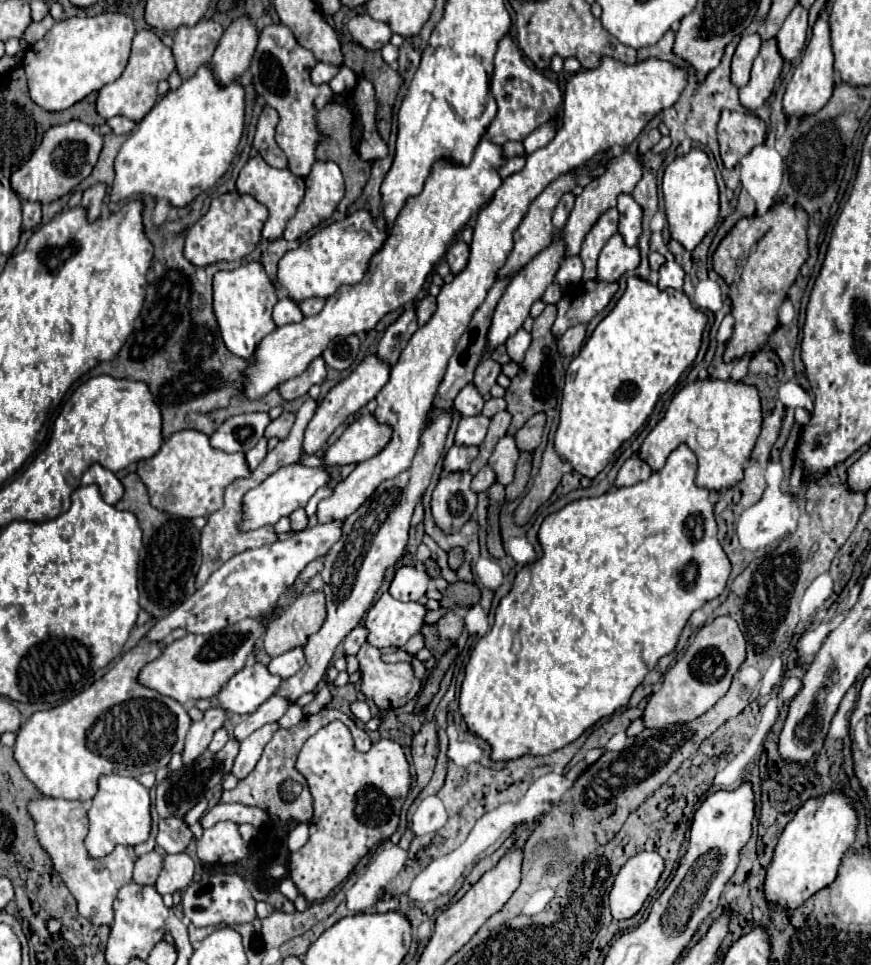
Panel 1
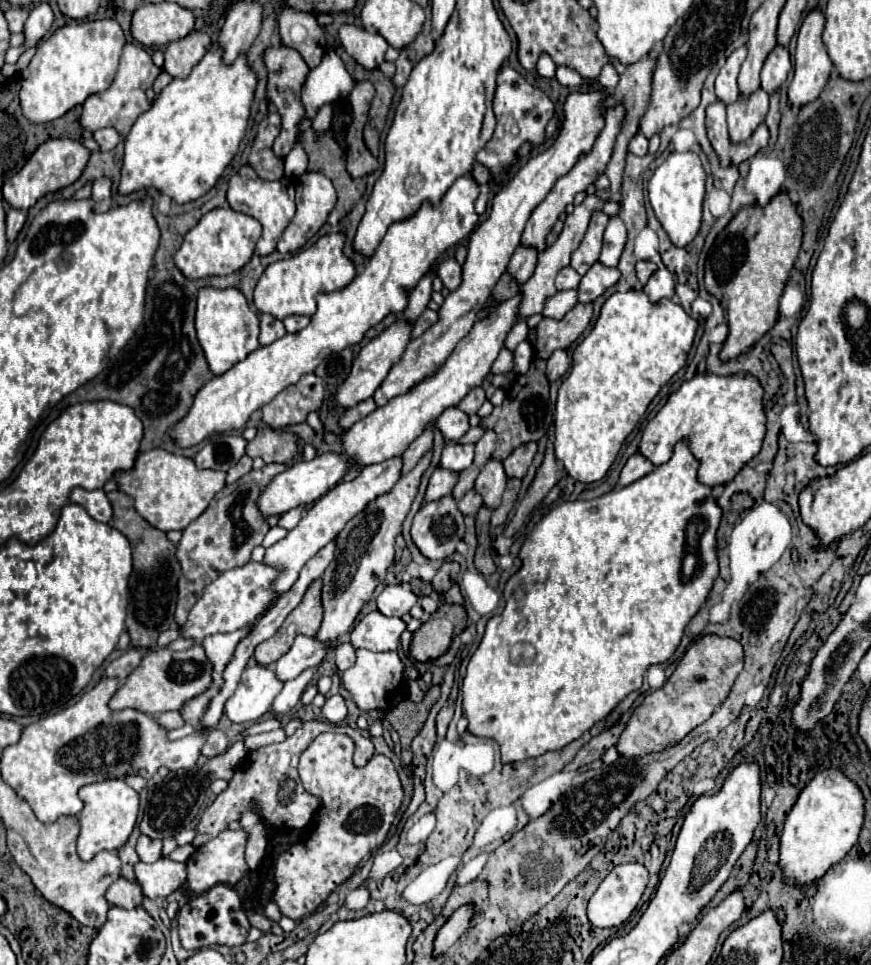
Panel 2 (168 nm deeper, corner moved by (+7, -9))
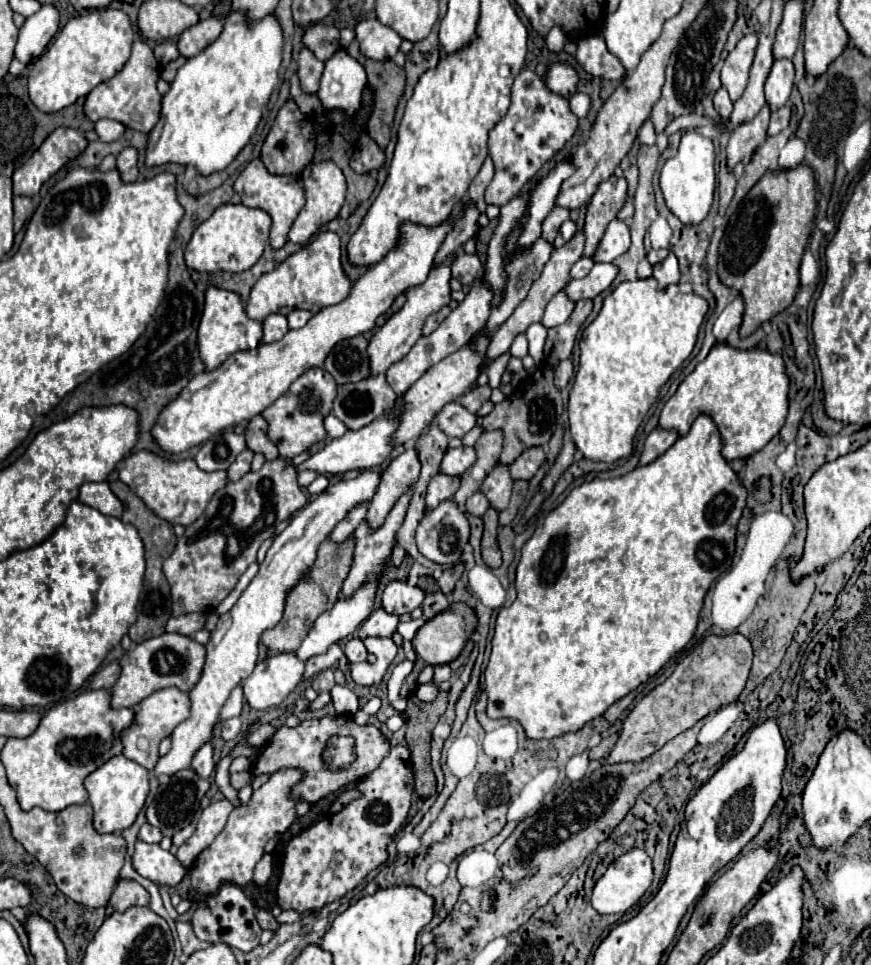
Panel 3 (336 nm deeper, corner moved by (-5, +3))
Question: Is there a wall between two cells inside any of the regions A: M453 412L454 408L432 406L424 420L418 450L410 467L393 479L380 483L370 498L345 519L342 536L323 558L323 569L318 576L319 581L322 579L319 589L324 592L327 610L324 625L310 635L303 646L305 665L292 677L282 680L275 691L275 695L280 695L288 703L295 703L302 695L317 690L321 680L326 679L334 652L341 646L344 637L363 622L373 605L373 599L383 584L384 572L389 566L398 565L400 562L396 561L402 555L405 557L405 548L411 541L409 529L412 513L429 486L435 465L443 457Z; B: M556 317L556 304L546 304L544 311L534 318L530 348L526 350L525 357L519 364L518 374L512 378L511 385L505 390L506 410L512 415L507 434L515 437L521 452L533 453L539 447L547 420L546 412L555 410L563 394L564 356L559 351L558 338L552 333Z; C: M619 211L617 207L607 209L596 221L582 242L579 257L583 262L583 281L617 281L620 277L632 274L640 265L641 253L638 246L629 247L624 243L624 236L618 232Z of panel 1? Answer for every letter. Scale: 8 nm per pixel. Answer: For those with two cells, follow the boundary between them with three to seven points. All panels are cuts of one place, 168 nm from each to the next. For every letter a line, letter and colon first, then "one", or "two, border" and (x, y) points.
A: one
B: two, border (545, 414), (542, 411), (536, 412), (514, 435)
C: two, border (617, 232), (603, 245), (599, 253), (596, 264), (597, 278)

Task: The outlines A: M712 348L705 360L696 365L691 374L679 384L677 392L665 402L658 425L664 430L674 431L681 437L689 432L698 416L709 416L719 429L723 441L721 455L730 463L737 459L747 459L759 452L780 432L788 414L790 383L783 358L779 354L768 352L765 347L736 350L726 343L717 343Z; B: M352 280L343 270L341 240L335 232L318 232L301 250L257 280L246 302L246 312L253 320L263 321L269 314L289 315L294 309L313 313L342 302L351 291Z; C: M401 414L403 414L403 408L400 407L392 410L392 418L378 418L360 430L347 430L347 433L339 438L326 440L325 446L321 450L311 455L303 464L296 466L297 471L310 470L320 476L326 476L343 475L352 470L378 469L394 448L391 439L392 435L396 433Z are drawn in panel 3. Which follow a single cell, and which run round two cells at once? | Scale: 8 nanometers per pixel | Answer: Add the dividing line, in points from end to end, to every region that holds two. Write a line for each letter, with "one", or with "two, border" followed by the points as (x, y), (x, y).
A: one
B: one
C: one

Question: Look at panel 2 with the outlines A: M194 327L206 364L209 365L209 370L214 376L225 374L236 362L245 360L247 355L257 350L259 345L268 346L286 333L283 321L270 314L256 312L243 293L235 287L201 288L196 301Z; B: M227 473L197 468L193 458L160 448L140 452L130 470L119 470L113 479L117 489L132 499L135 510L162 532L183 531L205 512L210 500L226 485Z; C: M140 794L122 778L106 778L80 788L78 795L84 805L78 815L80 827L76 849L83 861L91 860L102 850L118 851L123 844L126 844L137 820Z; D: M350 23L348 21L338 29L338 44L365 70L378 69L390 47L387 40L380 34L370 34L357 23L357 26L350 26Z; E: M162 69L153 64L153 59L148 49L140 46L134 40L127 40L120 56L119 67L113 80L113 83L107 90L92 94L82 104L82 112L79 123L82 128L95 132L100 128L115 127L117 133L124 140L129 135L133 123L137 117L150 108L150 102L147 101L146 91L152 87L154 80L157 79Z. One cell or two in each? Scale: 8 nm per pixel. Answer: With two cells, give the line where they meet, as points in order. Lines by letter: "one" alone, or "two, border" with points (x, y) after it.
A: two, border (259, 314), (257, 316), (259, 323), (257, 341), (259, 344)
B: one
C: one
D: one
E: one

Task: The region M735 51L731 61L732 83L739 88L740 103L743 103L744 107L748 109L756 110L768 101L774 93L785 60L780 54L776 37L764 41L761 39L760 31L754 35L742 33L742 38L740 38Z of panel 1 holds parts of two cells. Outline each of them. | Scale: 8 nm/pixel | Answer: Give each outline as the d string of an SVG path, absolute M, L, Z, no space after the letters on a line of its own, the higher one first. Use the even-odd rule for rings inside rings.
M760 31L754 35L742 33L731 61L731 80L738 88L744 87L750 81L753 62L758 56L762 42L764 40L761 39Z
M775 36L762 42L753 62L750 81L739 88L740 103L744 107L756 110L771 98L781 77L784 62Z

